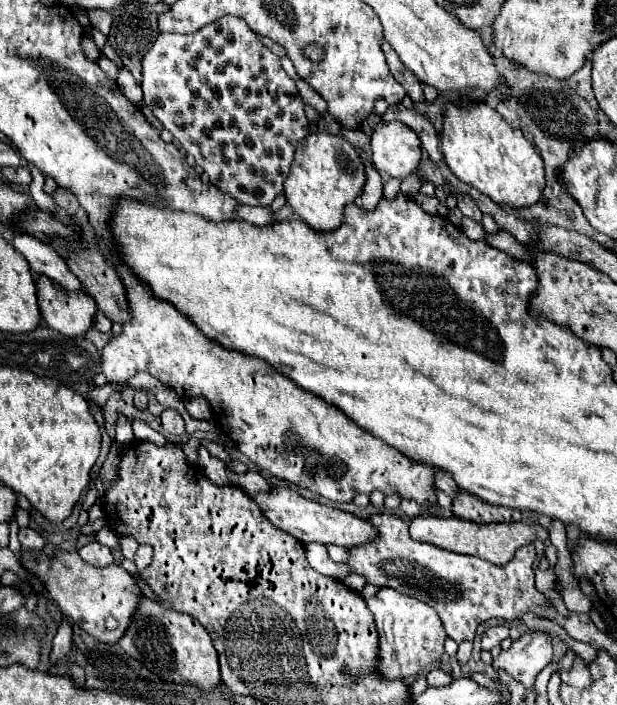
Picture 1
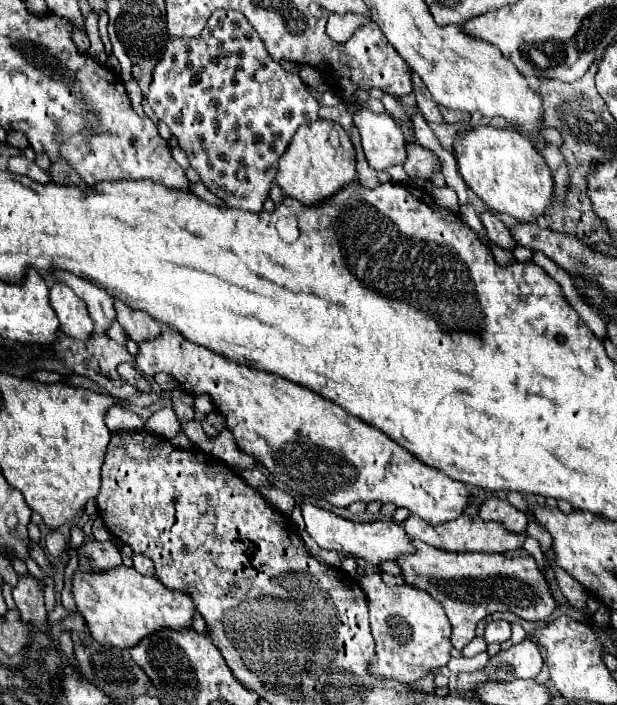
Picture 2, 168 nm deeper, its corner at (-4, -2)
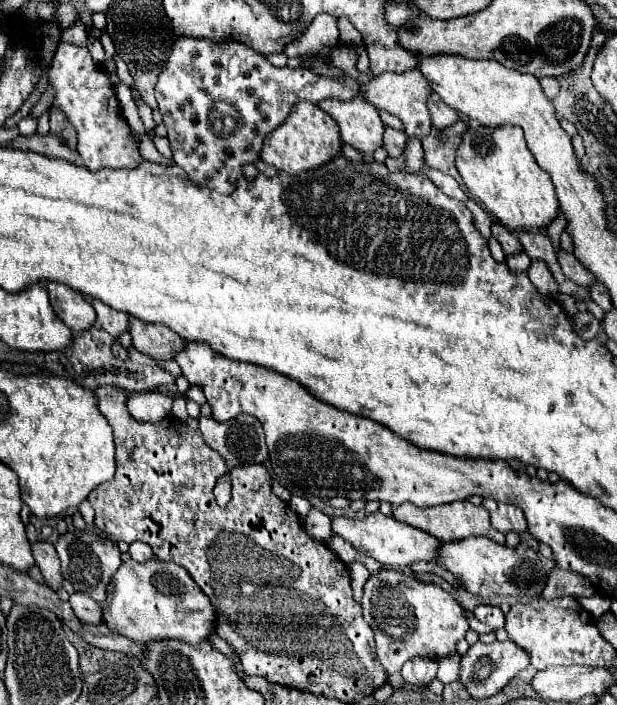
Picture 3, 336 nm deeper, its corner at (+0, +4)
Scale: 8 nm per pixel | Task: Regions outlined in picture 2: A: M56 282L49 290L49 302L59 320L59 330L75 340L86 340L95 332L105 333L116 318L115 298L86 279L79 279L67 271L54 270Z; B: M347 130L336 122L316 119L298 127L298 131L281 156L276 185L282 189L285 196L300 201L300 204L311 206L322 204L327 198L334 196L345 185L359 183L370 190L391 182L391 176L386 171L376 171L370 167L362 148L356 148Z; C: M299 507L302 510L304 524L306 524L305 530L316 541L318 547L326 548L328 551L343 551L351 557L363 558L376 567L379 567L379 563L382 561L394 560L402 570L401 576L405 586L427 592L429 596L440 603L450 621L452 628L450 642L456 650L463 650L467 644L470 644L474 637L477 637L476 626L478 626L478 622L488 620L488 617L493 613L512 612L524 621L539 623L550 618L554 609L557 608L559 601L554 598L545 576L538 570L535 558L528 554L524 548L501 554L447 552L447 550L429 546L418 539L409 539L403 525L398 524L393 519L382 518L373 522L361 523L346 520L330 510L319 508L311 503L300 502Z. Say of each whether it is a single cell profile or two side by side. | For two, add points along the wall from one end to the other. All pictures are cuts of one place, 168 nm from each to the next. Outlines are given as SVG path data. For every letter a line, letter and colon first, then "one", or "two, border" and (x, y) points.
A: two, border (58, 282), (65, 283), (84, 302), (96, 331)
B: two, border (356, 152), (356, 167), (357, 182)
C: two, border (411, 539), (410, 542), (414, 546), (414, 550), (409, 554), (400, 555), (394, 560)

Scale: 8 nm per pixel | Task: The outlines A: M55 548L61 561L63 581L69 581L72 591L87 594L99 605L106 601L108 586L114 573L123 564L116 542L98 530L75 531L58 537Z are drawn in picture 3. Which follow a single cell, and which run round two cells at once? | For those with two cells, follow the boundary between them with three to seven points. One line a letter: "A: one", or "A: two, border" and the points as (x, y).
A: one

